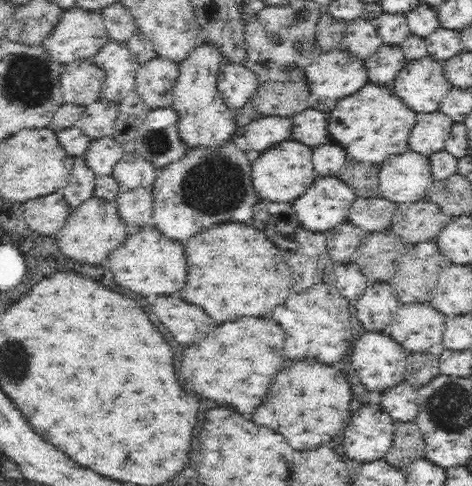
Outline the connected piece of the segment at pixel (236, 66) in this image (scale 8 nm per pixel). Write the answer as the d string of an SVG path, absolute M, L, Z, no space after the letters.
M220 63L216 85L221 99L229 108L238 109L251 100L258 87L255 73L243 63Z

